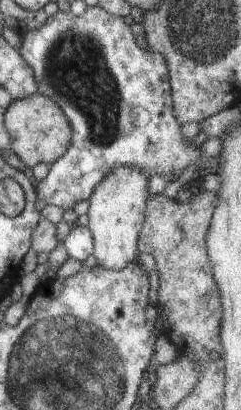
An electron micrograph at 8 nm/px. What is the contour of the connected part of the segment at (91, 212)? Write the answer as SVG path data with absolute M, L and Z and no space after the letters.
M119 166L108 173L95 187L88 199L88 230L92 235L93 253L98 265L119 271L138 260L137 240L144 220L145 204L149 197L147 182L150 176L132 167Z

